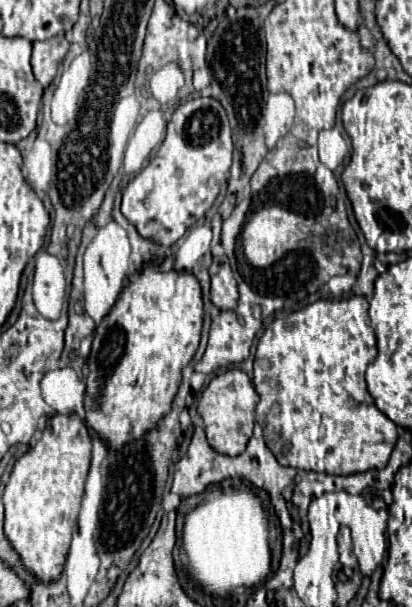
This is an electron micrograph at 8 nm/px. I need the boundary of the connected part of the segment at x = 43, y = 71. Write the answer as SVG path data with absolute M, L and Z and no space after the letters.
M56 35L48 41L34 41L32 51L32 71L42 87L48 87L58 73L58 65L68 53L68 41L64 35Z

